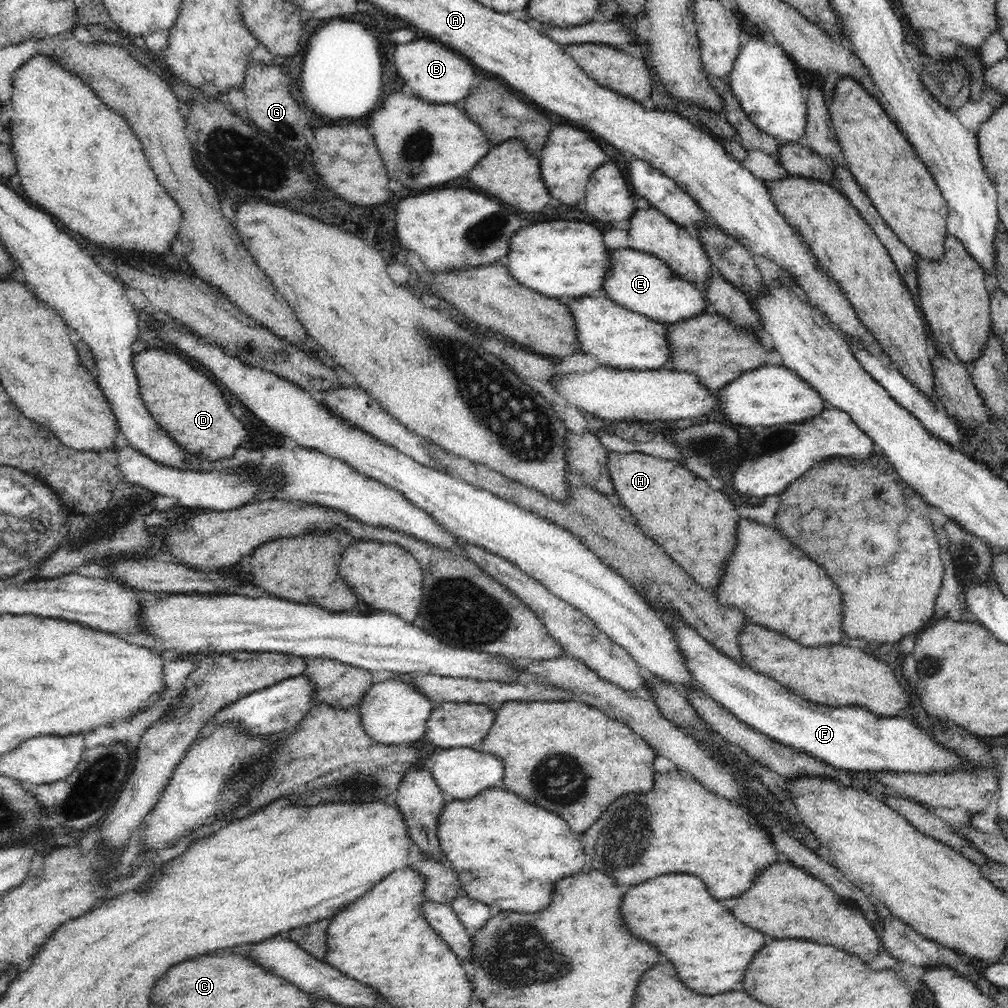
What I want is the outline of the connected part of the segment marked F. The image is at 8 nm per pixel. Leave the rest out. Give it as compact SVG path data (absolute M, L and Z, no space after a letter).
M675 608L656 609L668 630L676 635L684 666L688 667L694 682L724 709L737 716L754 730L774 738L788 747L804 750L804 753L826 762L836 769L856 772L906 772L910 775L945 775L960 772L960 758L954 752L946 752L936 744L926 731L912 721L899 716L876 716L860 705L828 708L804 700L772 677L754 672L746 663L738 664L730 656L714 648L704 640L695 628L683 622Z

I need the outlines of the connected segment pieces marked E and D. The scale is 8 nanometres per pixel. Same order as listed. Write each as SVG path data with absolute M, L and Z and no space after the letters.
M630 247L615 249L611 256L611 266L612 272L604 280L601 293L632 312L640 313L666 326L705 312L704 308L708 304L706 292L692 282L676 276L668 269L667 264L654 255Z
M148 347L136 353L133 367L145 408L184 451L212 462L232 457L248 438L244 424L230 412L220 388L172 351Z

